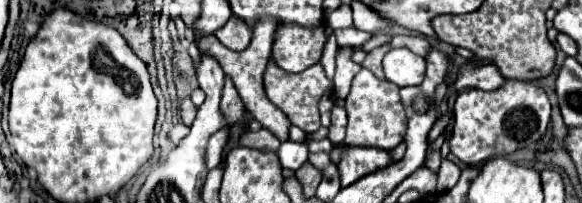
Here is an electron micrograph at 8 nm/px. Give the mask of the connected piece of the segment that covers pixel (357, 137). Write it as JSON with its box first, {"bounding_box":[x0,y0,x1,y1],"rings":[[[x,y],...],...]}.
{"bounding_box":[344,69,407,151],"rings":[[[360,69],[346,97],[346,111],[348,111],[348,129],[346,129],[346,139],[344,139],[346,145],[376,147],[376,149],[390,151],[403,140],[407,119],[399,89],[398,85],[390,81],[376,79],[372,71]]]}

